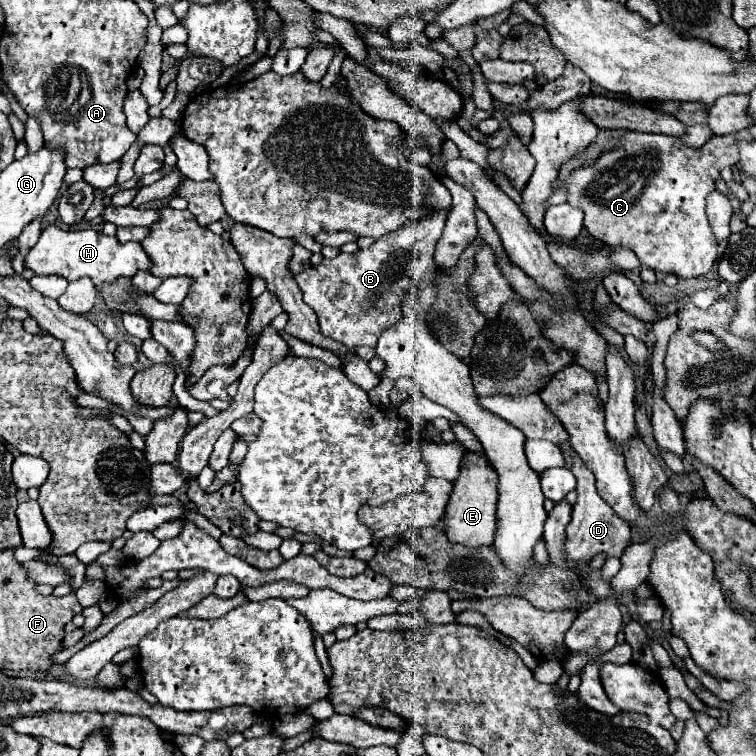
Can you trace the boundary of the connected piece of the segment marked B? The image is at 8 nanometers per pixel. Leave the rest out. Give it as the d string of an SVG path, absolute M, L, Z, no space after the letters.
M446 213L408 221L396 231L376 239L368 249L338 253L334 259L322 259L322 263L300 271L296 281L304 293L304 303L318 315L320 331L350 349L360 345L376 347L382 331L400 321L404 299L414 291L414 277L430 275L436 269L432 255L444 221Z

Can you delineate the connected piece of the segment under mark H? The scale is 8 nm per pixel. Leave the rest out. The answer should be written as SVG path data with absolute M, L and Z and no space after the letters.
M54 225L46 227L38 243L26 255L26 267L36 275L60 275L66 281L76 281L80 277L90 277L96 287L104 283L114 283L120 277L132 277L136 271L150 271L152 263L140 243L118 243L100 231L62 231Z

